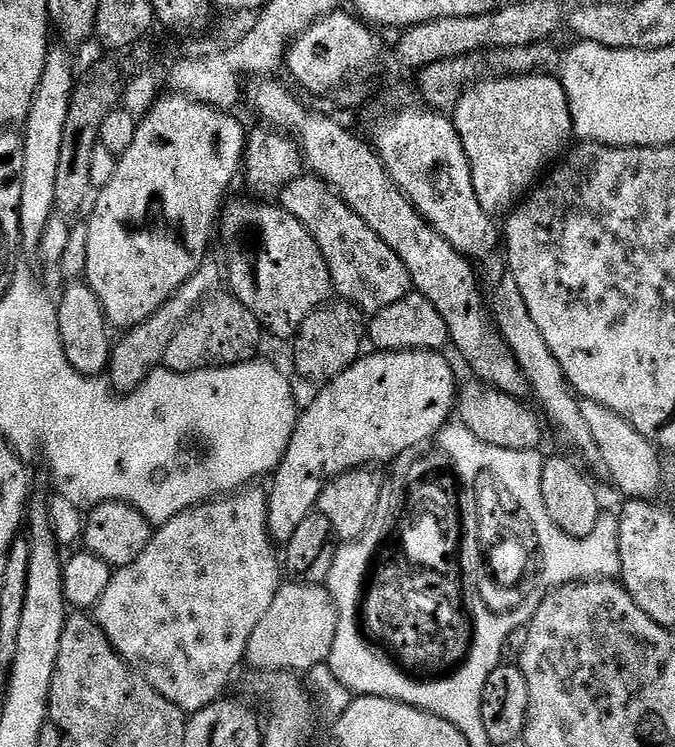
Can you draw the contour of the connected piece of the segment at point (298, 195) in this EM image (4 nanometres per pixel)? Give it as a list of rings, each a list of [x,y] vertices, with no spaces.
[[[312,174],[301,175],[283,189],[282,195],[283,208],[308,227],[324,252],[335,295],[341,301],[375,314],[409,295],[408,267],[400,255],[323,180]]]

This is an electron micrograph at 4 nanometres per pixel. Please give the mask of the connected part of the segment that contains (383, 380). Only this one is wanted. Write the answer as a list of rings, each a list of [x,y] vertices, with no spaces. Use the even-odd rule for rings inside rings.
[[[372,350],[367,354],[361,355],[342,374],[338,374],[338,378],[328,381],[327,385],[319,389],[320,397],[313,402],[308,408],[308,413],[301,415],[296,421],[296,432],[292,436],[292,441],[288,447],[288,452],[284,456],[283,462],[274,473],[276,481],[272,484],[272,492],[270,491],[270,499],[268,502],[268,531],[273,537],[290,538],[294,534],[294,530],[298,530],[298,526],[302,526],[302,522],[306,517],[313,515],[317,511],[320,503],[320,496],[324,489],[332,483],[338,476],[344,475],[346,472],[355,472],[363,470],[368,465],[380,466],[387,462],[392,462],[397,453],[404,452],[404,449],[410,448],[412,445],[420,444],[423,440],[428,440],[432,433],[440,435],[443,430],[448,427],[453,419],[454,413],[458,408],[458,388],[456,392],[456,372],[452,369],[450,361],[444,357],[443,351],[438,352],[386,352],[383,350]]]

